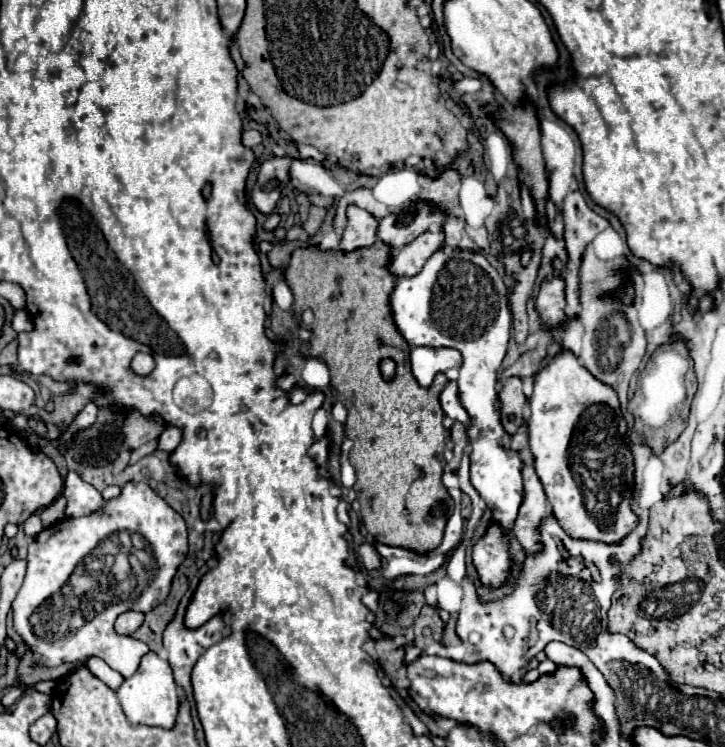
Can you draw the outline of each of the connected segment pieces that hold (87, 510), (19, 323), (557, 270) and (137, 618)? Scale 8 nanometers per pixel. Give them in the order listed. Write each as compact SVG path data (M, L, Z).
M68 471L64 481L64 497L66 497L66 517L84 517L100 511L104 507L102 493L86 483L76 471Z
M26 310L16 311L16 314L12 319L12 328L18 333L32 330L32 320Z
M556 259L554 261L554 277L552 283L550 281L542 281L540 287L540 295L536 301L536 309L540 313L540 319L546 325L560 325L562 321L566 321L566 299L564 299L564 261Z
M126 611L116 619L116 633L120 635L132 635L144 621L144 613L136 611Z

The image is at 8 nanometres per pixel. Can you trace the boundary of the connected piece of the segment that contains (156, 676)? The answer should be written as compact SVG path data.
M148 651L142 657L136 673L132 677L124 679L124 683L116 689L116 697L122 705L124 715L128 717L128 721L132 725L148 725L148 727L162 727L162 729L174 727L176 713L178 713L176 683L174 683L168 661L158 657L154 651Z

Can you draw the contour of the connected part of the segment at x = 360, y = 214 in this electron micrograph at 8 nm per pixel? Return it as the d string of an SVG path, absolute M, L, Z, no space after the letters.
M348 205L346 217L348 217L348 225L342 233L338 249L348 253L348 251L354 251L354 249L370 247L376 241L378 221L368 211L364 211L356 205Z

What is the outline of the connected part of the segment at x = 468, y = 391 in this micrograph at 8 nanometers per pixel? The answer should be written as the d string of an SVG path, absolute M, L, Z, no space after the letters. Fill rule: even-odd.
M438 249L418 275L396 279L390 295L390 311L398 333L410 347L452 347L462 353L458 389L462 405L472 415L468 429L472 443L470 481L496 521L474 545L474 565L482 583L500 587L508 581L510 573L504 533L512 529L522 503L522 459L518 455L508 457L498 441L506 431L500 423L500 401L494 385L512 333L512 313L506 303L504 279L482 253Z

